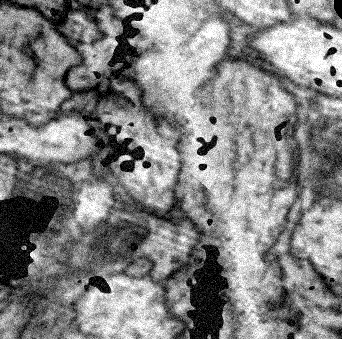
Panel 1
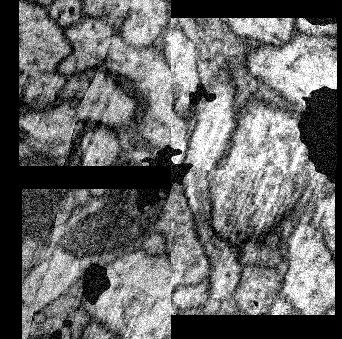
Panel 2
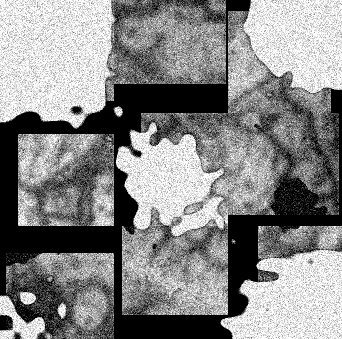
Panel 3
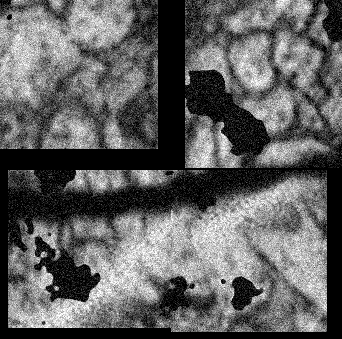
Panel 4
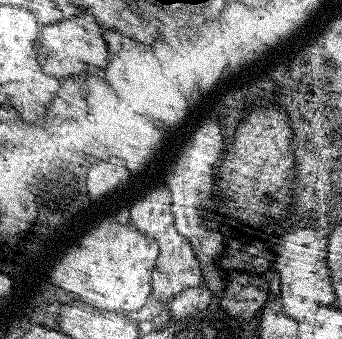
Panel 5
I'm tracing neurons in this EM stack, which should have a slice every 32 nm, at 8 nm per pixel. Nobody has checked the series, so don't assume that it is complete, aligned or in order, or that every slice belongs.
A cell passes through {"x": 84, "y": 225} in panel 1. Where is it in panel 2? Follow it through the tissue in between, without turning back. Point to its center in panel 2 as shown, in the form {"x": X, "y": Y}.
{"x": 101, "y": 148}

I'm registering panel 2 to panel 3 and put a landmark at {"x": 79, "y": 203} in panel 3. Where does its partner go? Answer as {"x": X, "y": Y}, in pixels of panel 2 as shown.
{"x": 276, "y": 251}

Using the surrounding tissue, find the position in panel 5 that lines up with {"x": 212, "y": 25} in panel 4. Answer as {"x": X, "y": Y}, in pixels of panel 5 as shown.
{"x": 173, "y": 40}

